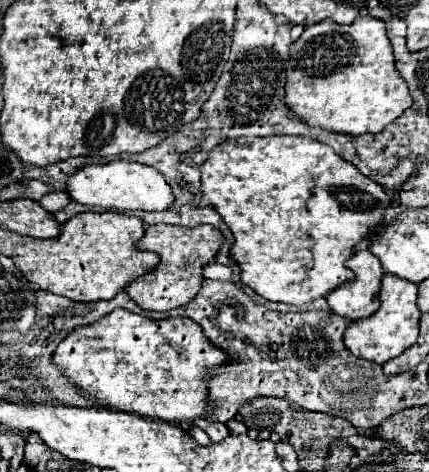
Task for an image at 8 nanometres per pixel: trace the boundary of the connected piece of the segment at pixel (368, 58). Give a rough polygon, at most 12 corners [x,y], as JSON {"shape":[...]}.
{"shape":[[318,22],[290,48],[286,104],[380,132],[412,104],[386,22]]}

